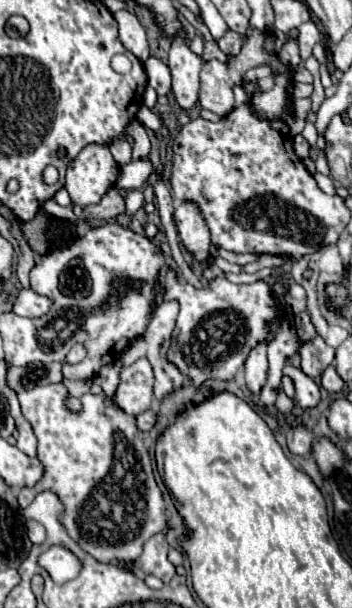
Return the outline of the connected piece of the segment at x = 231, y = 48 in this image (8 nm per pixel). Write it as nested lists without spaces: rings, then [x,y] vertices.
[[[228,30],[220,40],[218,40],[218,48],[222,52],[240,52],[240,48],[244,46],[244,40],[248,36],[246,34],[238,34],[238,32],[232,32]]]

